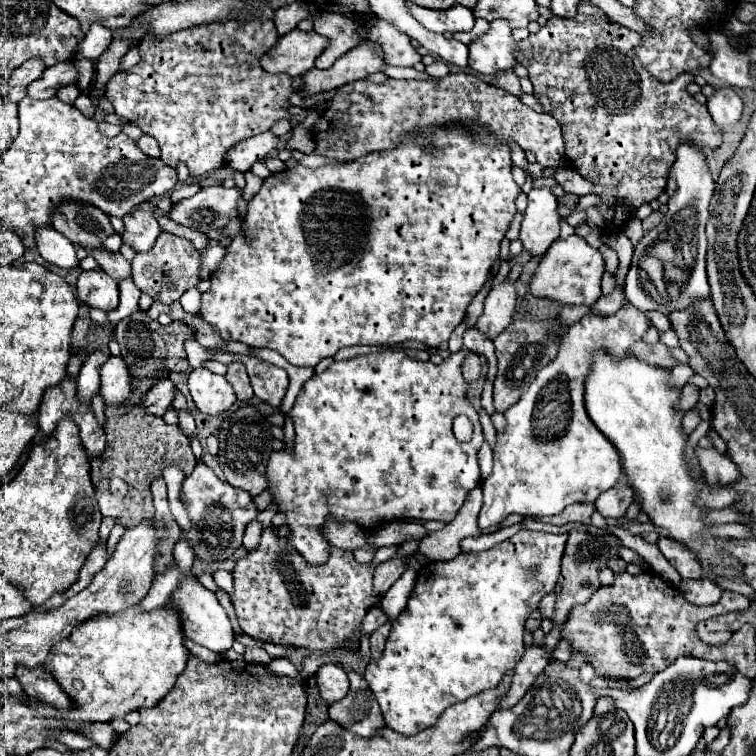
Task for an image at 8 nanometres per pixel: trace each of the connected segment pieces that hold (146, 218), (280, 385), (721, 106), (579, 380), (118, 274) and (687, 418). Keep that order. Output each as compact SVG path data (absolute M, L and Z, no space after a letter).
M136 209L128 215L122 217L124 221L124 233L122 239L136 251L136 253L144 253L150 251L158 239L158 235L162 233L158 221L152 217L150 211L144 209Z
M218 353L216 361L222 361L226 365L240 361L244 363L244 367L248 369L248 377L252 381L252 389L254 395L264 401L270 403L272 407L278 407L286 395L288 389L288 375L284 369L266 363L258 357L250 357L250 355L234 355L234 353Z
M730 87L716 89L716 93L712 97L708 97L706 107L708 107L714 123L722 131L730 131L732 125L736 125L742 115L742 99Z
M630 305L622 307L612 317L598 317L590 313L568 329L568 333L562 337L558 357L538 371L534 383L520 397L520 401L504 413L508 425L504 433L498 433L498 443L494 449L494 471L482 483L484 505L478 515L480 527L498 525L510 513L520 513L524 517L560 515L566 505L594 503L600 493L616 485L622 475L620 455L616 447L610 445L610 439L592 423L592 419L588 419L584 407L584 379L588 377L592 355L596 355L596 351L604 351L608 355L614 355L614 359L622 359L628 353L630 345L642 339L648 327L650 319L640 309Z
M92 249L90 255L98 261L98 265L108 273L112 275L116 281L120 279L126 279L126 277L132 277L132 269L130 269L130 263L120 255L120 253L112 253L108 249Z
M688 411L688 413L684 415L684 419L682 419L682 433L684 433L684 435L690 435L690 433L696 429L696 425L698 425L698 423L700 423L698 413Z

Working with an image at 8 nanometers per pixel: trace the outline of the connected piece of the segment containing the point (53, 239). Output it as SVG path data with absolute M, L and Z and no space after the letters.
M40 227L40 231L36 231L36 247L40 255L56 267L62 269L78 267L74 243L64 235L60 235L54 227Z

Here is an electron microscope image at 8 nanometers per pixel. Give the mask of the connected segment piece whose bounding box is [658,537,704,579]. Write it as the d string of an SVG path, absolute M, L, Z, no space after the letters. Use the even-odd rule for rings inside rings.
M668 537L658 539L658 549L668 559L668 563L682 575L682 579L700 579L704 575L704 569L700 567L700 561L688 547L680 547L680 543L672 543Z

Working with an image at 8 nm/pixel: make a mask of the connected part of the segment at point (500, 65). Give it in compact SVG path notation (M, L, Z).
M502 19L492 21L490 29L474 39L468 49L468 65L484 75L512 69L516 63L516 41L512 39L510 25Z

